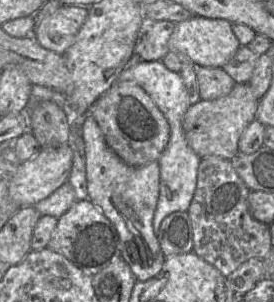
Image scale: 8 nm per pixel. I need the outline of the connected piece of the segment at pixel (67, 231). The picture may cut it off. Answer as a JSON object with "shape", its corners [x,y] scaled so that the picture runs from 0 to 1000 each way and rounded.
{"shape":[[[325,659],[274,666],[248,699],[212,722],[172,821],[230,844],[328,911],[442,854],[438,791],[420,748]]]}

